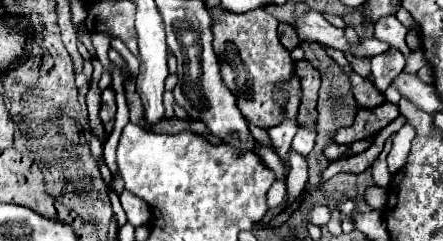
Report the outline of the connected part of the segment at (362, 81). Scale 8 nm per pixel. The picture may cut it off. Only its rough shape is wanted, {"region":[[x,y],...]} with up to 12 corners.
{"region":[[325,48],[351,78],[355,100],[363,108],[377,108],[385,102],[367,78],[355,74],[345,56],[333,48]]}

